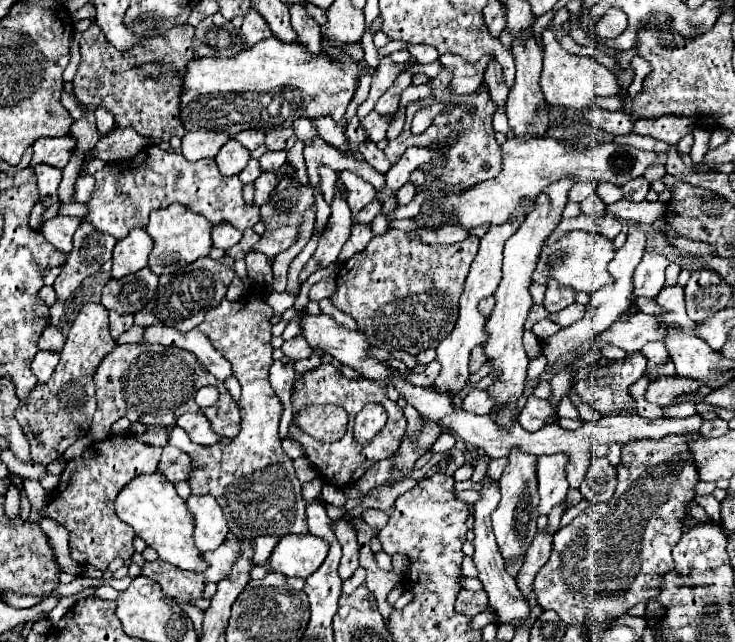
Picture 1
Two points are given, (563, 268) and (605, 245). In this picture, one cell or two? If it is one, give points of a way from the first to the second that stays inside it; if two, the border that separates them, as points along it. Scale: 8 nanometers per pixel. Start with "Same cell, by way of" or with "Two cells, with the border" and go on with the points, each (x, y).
Same cell, by way of (577, 259)

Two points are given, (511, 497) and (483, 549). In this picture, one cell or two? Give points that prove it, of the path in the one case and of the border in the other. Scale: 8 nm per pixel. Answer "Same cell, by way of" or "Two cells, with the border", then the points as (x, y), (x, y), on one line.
Two cells, with the border (499, 481), (501, 499), (496, 509), (492, 511), (491, 526), (496, 543), (506, 564)

